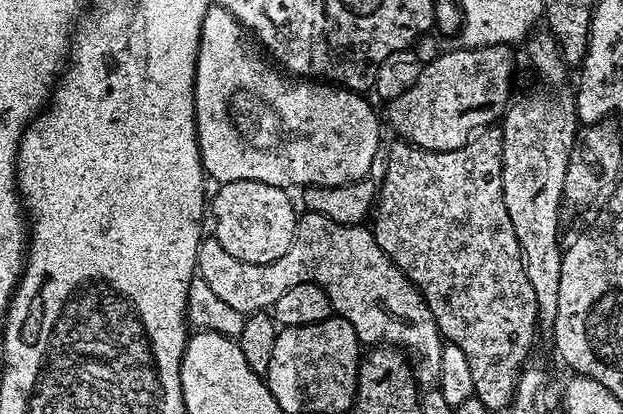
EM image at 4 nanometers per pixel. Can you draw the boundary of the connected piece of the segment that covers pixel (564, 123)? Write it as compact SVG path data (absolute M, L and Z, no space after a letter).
M547 30L536 31L526 41L527 60L535 67L539 80L548 84L540 92L531 92L514 101L503 114L503 197L509 210L509 222L513 222L513 234L517 234L517 242L521 246L523 265L529 274L529 283L533 286L533 294L537 294L540 329L551 330L557 318L558 290L560 289L561 266L564 249L559 246L559 204L564 203L563 187L567 163L571 157L571 147L575 145L577 135L577 117L575 115L575 98L572 89L562 88L567 80L569 65L563 60L558 42Z

